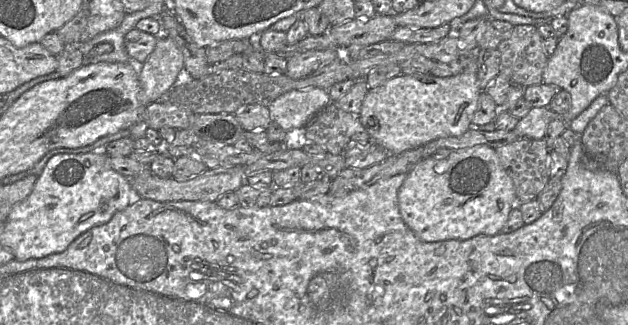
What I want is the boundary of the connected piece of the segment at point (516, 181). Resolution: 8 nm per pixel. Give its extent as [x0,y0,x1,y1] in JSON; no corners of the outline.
[496,137,550,205]

